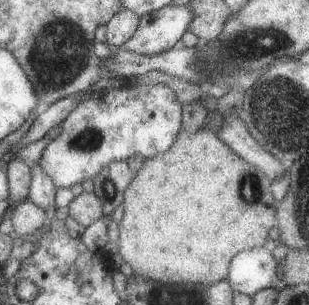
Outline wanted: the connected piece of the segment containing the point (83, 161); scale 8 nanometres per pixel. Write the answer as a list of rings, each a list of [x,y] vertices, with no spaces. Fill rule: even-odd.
[[[134,81],[129,88],[120,86],[108,94],[87,98],[79,101],[62,120],[62,132],[42,150],[38,160],[39,166],[53,181],[56,188],[62,188],[71,187],[76,182],[81,183],[87,178],[92,179],[109,162],[123,160],[131,155],[141,155],[146,159],[163,154],[182,130],[181,113],[182,105],[176,99],[175,93],[161,83]]]

